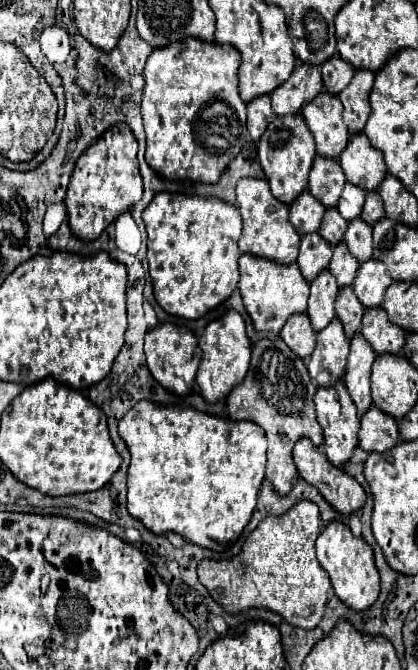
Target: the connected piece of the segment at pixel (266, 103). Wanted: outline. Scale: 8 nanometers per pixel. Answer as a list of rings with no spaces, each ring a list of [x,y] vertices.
[[[260,95],[258,99],[252,99],[248,103],[248,131],[254,141],[262,137],[268,123],[274,119],[270,95]]]

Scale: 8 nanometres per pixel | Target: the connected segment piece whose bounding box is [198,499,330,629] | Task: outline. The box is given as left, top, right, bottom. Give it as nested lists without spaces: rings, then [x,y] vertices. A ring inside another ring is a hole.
[[[300,499],[290,507],[286,515],[266,517],[244,541],[238,555],[225,560],[202,559],[198,563],[198,577],[202,585],[210,591],[214,601],[218,601],[228,613],[240,613],[250,607],[266,607],[282,615],[290,625],[302,629],[314,629],[324,617],[324,607],[330,589],[330,577],[326,577],[324,567],[316,559],[314,541],[320,533],[320,515],[314,503]]]

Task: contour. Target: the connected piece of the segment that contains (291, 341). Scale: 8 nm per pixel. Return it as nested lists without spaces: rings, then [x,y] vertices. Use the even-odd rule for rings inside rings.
[[[292,315],[286,325],[280,331],[280,337],[284,339],[284,343],[302,359],[308,357],[314,351],[316,345],[316,331],[310,325],[310,317],[308,315]]]

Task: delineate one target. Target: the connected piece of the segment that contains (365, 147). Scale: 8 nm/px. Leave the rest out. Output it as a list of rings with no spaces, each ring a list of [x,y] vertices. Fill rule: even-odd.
[[[354,133],[350,137],[346,149],[340,155],[340,165],[350,183],[356,183],[356,187],[368,191],[378,189],[386,177],[386,163],[382,159],[382,153],[370,147],[370,141],[364,133]]]

